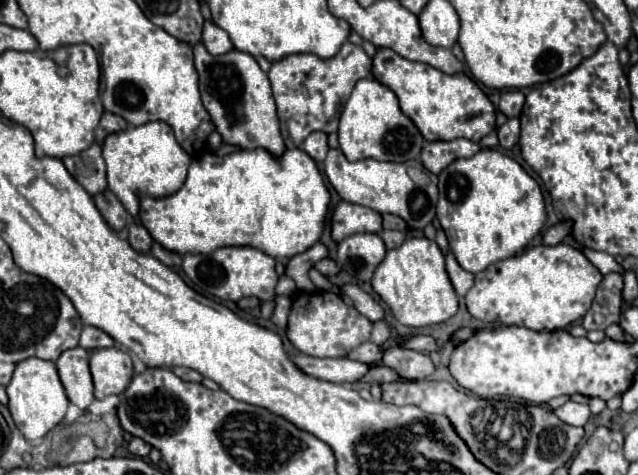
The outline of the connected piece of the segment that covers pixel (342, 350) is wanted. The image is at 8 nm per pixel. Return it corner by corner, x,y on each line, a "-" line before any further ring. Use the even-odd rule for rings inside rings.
299,292
293,300
293,308
287,324
287,338
303,354
317,358
339,358
339,356
347,356
353,348
367,342
371,328
373,328
371,320
359,314
353,306
347,306
337,294

